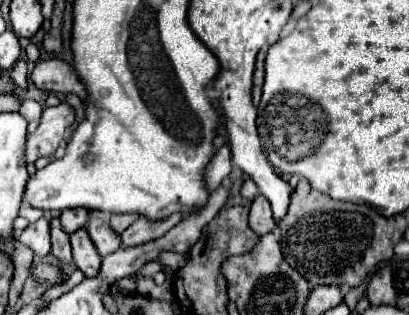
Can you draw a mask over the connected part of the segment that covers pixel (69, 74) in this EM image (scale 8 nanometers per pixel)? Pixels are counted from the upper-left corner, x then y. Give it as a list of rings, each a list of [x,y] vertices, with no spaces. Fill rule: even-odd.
[[[58,57],[38,61],[30,77],[32,77],[32,83],[42,91],[76,93],[84,103],[88,101],[88,91],[86,87],[82,87],[82,81],[76,77],[72,67]]]

